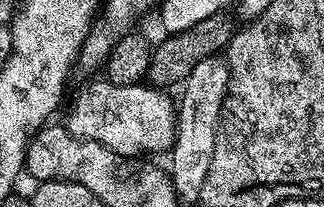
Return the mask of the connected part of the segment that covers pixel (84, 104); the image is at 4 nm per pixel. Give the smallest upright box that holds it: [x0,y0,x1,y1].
[66,81,176,153]

